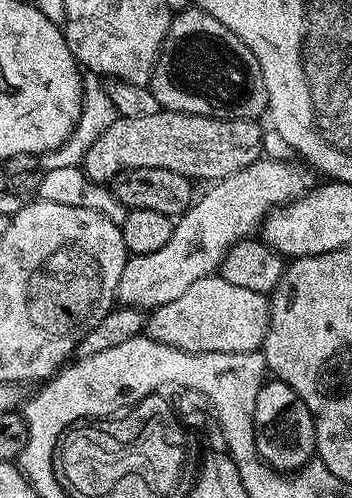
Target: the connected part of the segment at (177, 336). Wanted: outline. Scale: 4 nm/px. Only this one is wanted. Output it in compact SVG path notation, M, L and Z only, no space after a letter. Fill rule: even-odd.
M219 274L204 276L199 278L199 282L191 282L190 288L179 294L179 298L152 309L145 322L144 335L157 344L166 344L184 352L227 352L227 344L223 346L223 324L233 316L231 308L235 304L235 296L239 312L257 310L257 306L263 306L266 300L264 295L253 290L231 285Z

